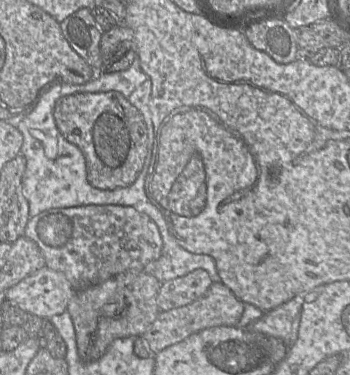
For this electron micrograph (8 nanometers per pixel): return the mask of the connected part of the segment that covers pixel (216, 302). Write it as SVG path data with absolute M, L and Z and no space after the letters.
M213 282L204 296L194 302L168 311L160 311L155 321L142 335L153 355L183 341L202 330L219 326L238 326L244 311L244 303L222 282Z

